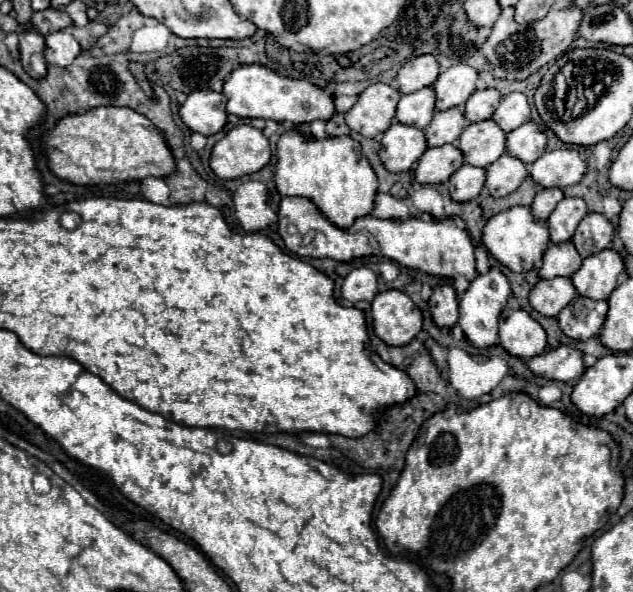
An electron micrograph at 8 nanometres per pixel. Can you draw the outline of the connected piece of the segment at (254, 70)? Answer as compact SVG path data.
M261 64L237 66L225 80L223 94L227 96L227 112L241 118L265 118L277 122L305 124L313 120L329 120L335 114L335 100L323 88L309 80L295 80L279 76Z

